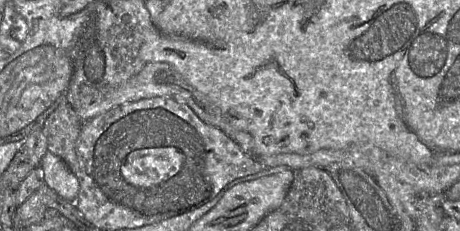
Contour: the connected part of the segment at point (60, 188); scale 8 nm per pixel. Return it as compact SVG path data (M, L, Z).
M47 151L41 163L42 180L63 199L75 201L79 193L79 179L59 156Z

